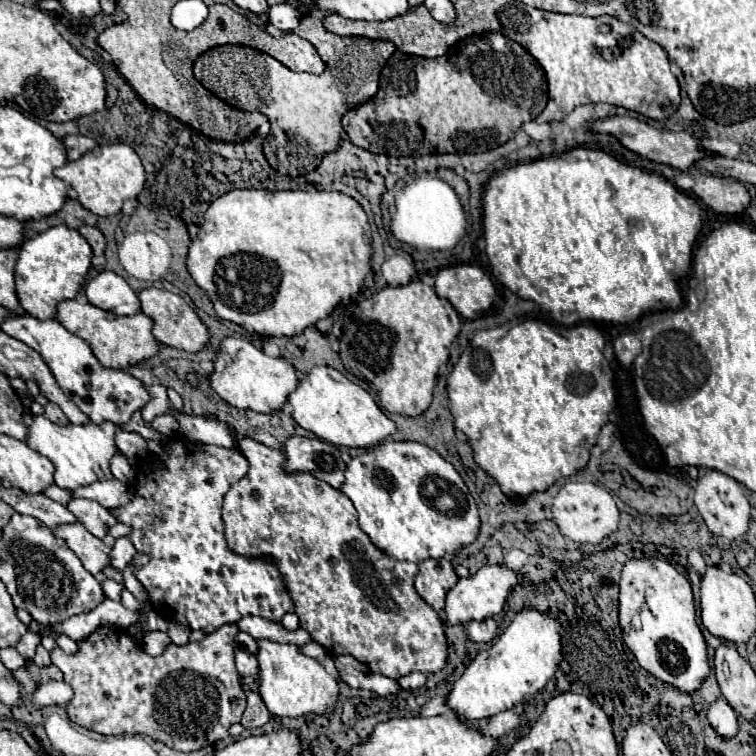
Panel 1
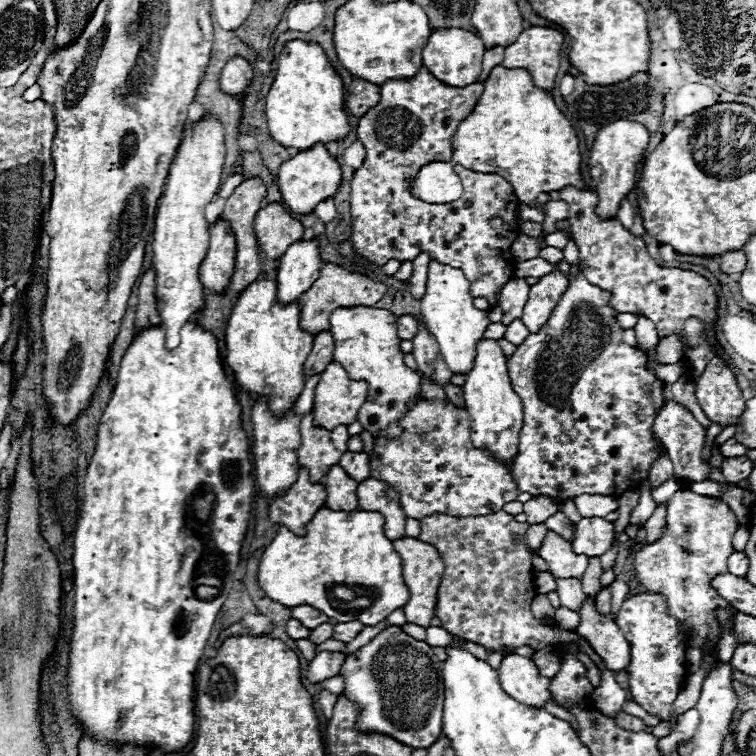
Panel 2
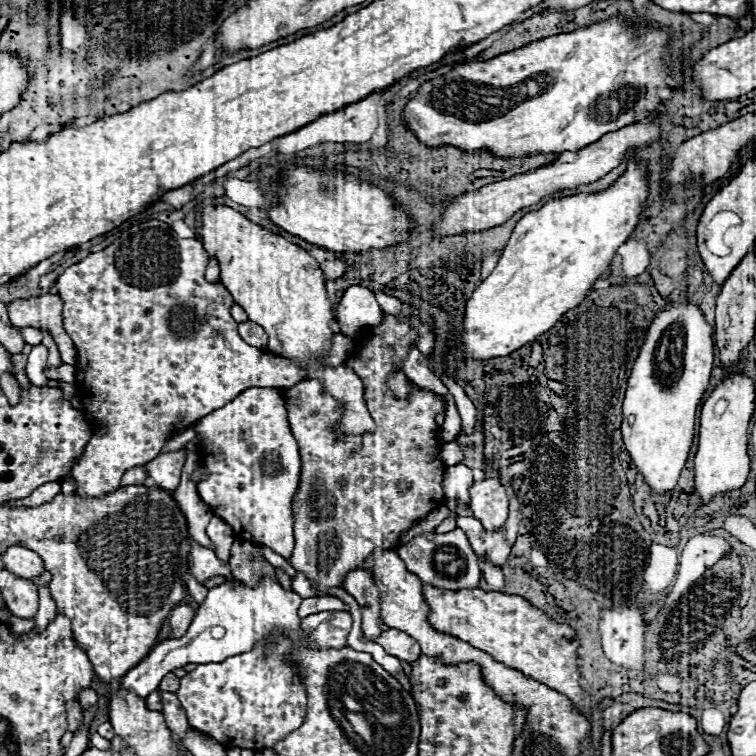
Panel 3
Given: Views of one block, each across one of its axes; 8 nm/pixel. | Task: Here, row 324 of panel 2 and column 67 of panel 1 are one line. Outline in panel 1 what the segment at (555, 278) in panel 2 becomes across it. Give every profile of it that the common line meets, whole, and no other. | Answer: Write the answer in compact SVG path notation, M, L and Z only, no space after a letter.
M68 524L54 530L56 536L62 536L68 546L74 550L74 554L80 558L84 568L92 574L102 572L106 566L110 566L110 552L112 548L106 546L100 538L92 536L82 524Z

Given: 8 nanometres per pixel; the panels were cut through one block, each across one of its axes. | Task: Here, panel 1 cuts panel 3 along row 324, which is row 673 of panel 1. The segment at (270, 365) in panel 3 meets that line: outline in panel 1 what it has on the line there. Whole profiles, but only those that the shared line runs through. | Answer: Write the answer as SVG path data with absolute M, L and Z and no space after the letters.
M224 624L222 628L218 628L218 632L206 634L200 642L184 646L168 644L160 656L152 658L140 648L140 644L136 644L136 640L126 630L100 626L80 642L78 654L70 656L60 648L52 650L52 664L62 670L64 682L74 690L74 698L66 706L68 718L78 726L104 736L144 734L180 752L200 750L226 738L228 728L240 722L246 708L246 694L240 686L234 666L234 638L238 632L240 630L236 624Z

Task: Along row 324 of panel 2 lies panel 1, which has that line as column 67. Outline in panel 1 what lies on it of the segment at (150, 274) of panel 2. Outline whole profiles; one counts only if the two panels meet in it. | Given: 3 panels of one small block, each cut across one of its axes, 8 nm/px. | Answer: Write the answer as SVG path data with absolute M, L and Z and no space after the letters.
M74 134L74 136L66 136L64 144L66 144L68 160L78 160L82 154L86 154L88 150L92 150L96 146L96 140L82 136L82 134Z

